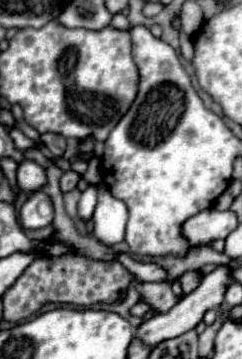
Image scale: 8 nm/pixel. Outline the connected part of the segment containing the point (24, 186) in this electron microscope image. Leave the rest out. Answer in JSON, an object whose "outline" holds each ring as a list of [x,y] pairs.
{"outline":[[[22,161],[18,165],[18,185],[24,193],[34,193],[38,189],[42,189],[48,183],[46,173],[40,165],[36,165],[34,161]]]}

